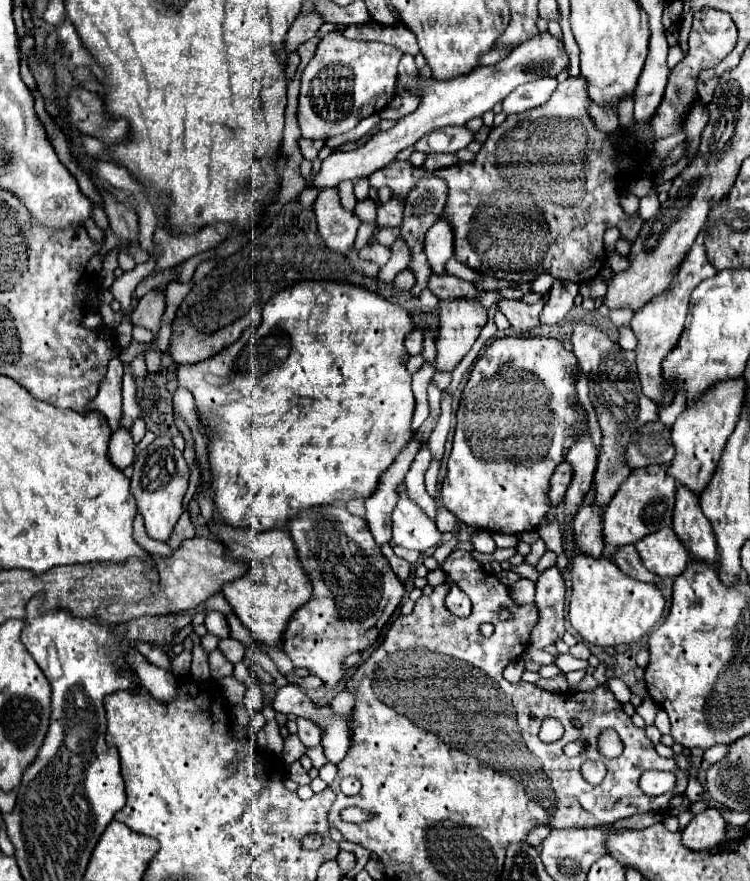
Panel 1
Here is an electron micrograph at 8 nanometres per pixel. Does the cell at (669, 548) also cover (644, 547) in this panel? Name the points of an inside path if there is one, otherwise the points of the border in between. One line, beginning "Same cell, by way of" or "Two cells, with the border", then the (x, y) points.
Same cell, by way of (653, 552), (648, 556)

